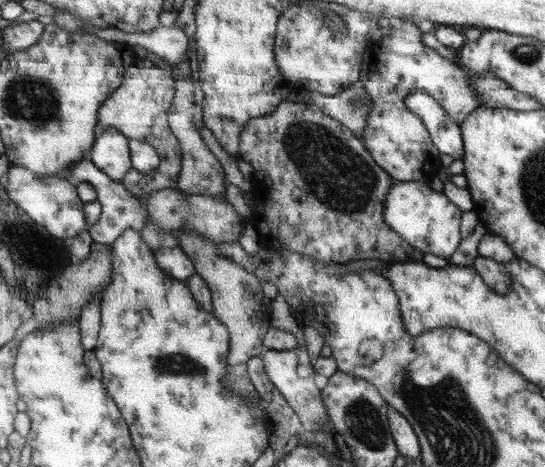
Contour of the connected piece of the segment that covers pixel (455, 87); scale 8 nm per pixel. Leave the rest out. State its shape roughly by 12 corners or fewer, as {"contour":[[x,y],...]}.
{"contour":[[401,20],[363,54],[364,145],[393,180],[442,168],[426,92],[449,119],[479,108],[468,73]]}

